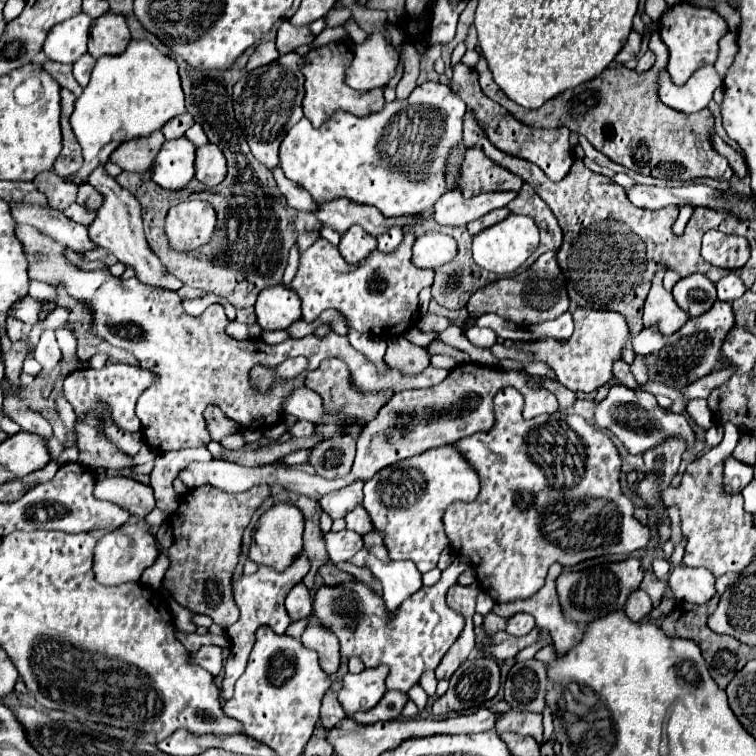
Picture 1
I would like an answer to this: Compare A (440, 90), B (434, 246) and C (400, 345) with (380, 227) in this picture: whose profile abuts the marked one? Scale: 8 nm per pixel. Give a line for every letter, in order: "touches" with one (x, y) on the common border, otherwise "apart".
A: touches (358, 202)
B: apart
C: apart

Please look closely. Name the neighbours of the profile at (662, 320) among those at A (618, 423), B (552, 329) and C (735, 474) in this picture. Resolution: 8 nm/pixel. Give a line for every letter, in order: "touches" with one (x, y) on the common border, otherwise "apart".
A: apart
B: apart
C: apart

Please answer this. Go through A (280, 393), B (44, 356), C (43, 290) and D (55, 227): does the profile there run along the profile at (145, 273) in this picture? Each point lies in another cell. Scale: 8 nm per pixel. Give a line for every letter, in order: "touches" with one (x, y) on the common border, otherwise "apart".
A: touches (153, 285)
B: apart
C: apart
D: touches (90, 238)

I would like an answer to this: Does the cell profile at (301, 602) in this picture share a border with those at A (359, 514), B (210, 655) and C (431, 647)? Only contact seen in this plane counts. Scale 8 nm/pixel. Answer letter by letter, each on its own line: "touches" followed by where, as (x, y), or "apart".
A: apart
B: apart
C: touches (311, 604)

